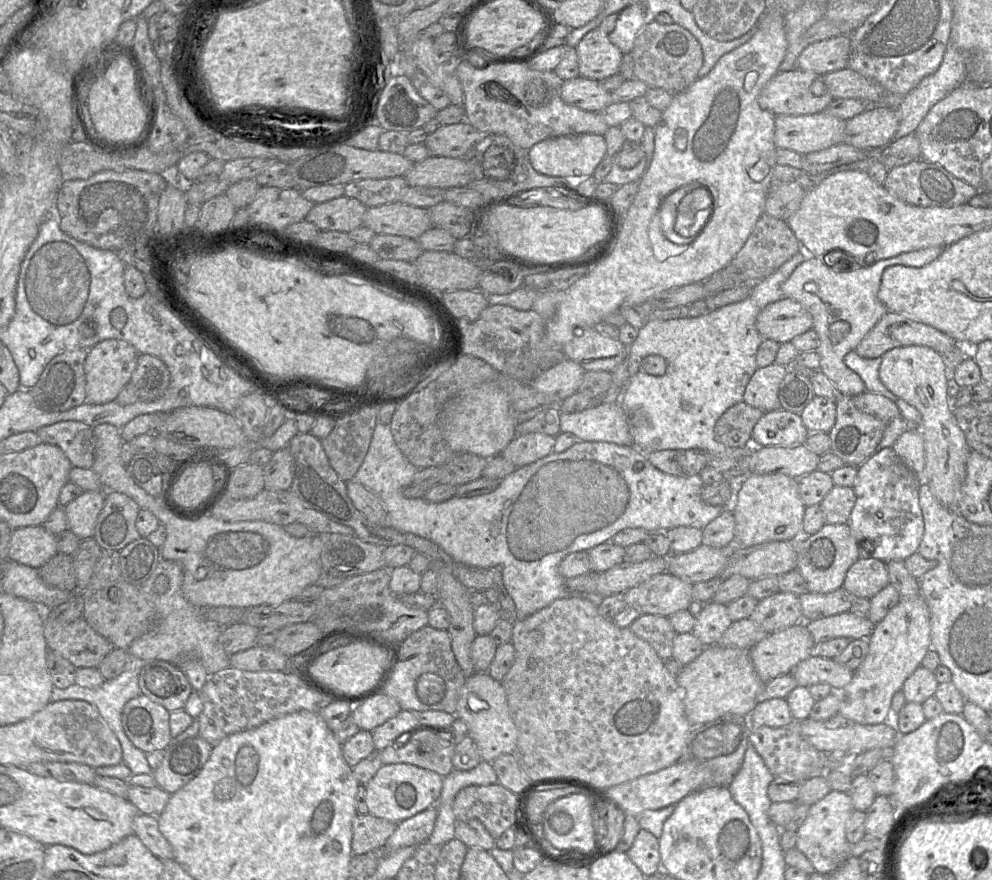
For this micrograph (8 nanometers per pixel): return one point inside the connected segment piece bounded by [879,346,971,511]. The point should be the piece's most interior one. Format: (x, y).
(916, 374)

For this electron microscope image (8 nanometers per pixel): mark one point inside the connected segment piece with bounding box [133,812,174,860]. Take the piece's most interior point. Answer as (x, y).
(145, 827)

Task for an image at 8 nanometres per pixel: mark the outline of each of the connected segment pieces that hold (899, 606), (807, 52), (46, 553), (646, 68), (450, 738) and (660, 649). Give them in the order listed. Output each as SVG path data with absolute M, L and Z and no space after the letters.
M922 595L901 598L887 615L876 624L868 637L869 652L854 671L851 681L839 691L839 714L860 724L880 724L890 720L891 701L894 694L902 689L905 680L921 666L922 659L931 648L930 612Z
M839 35L809 44L798 56L796 67L823 75L847 68L851 51L850 35Z
M42 525L14 529L8 560L39 569L58 553L56 536Z
M655 20L638 34L631 51L634 62L633 76L649 87L661 88L675 95L683 92L698 79L703 65L703 53L697 39L682 26L661 24Z
M419 726L407 734L401 736L404 743L379 751L383 765L412 764L442 777L452 772L456 741L451 728Z
M643 614L629 628L638 637L648 642L660 658L673 657L673 640L677 633L668 617Z

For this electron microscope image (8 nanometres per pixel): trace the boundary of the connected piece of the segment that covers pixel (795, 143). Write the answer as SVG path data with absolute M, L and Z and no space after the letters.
M826 112L775 116L774 143L805 155L842 143L845 125L846 120Z

